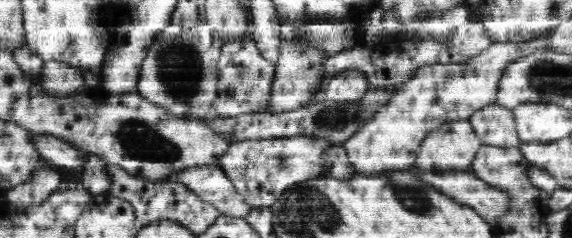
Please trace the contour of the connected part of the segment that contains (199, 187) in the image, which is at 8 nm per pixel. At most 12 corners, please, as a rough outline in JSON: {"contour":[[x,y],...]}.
{"contour":[[216,164],[175,176],[221,214],[245,217],[252,206]]}

